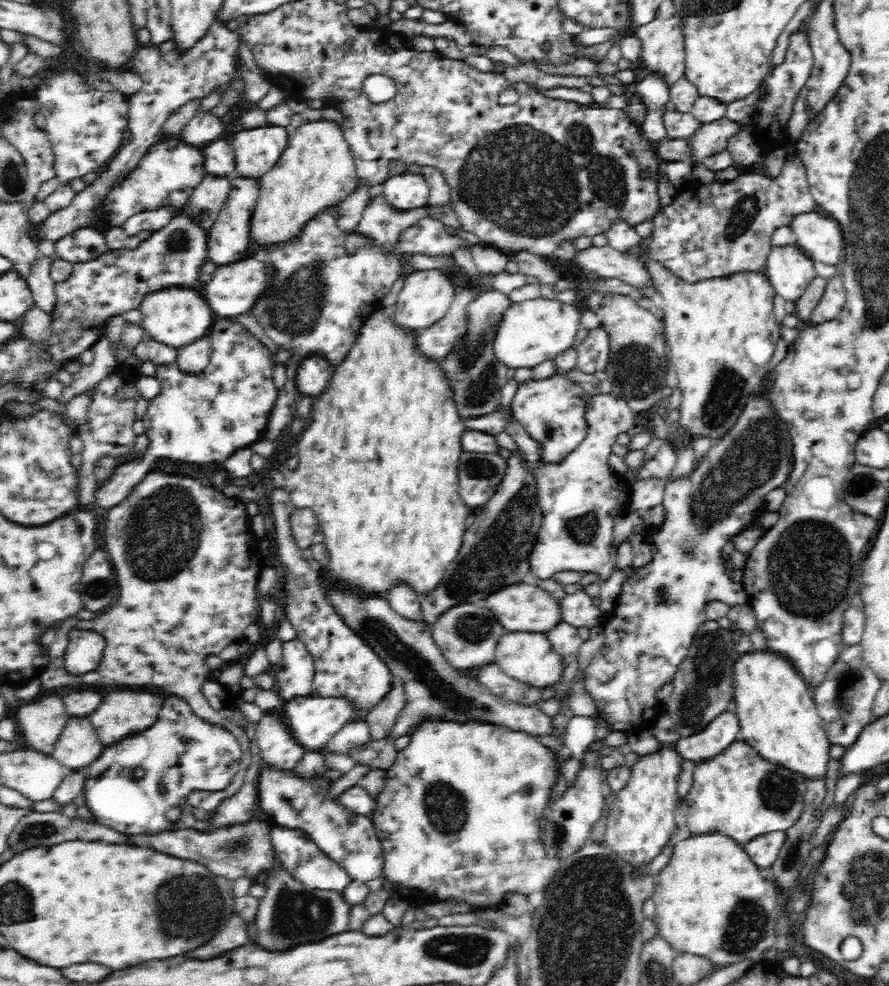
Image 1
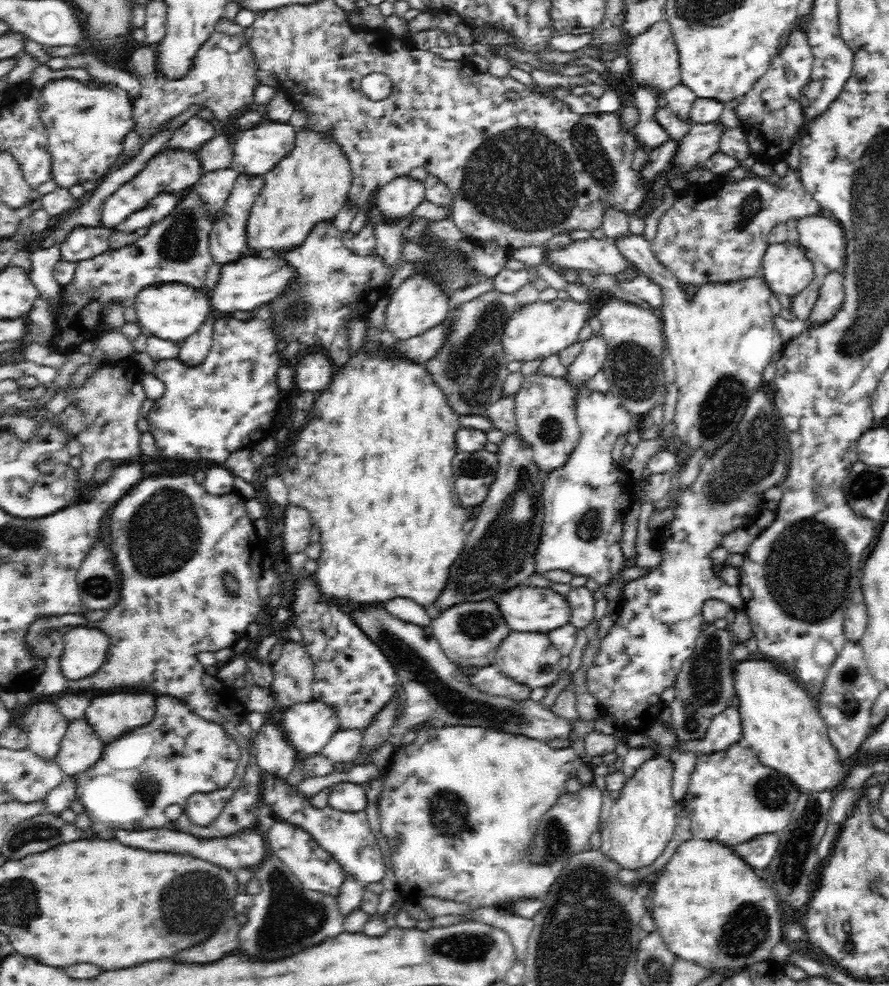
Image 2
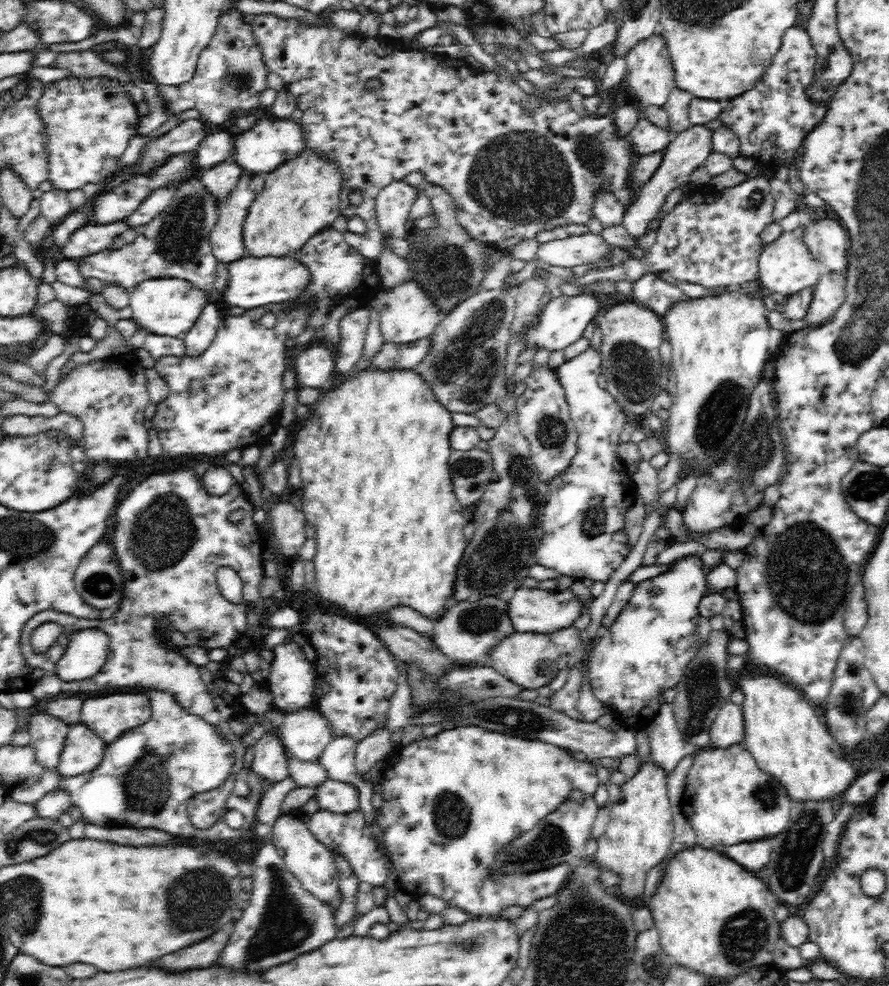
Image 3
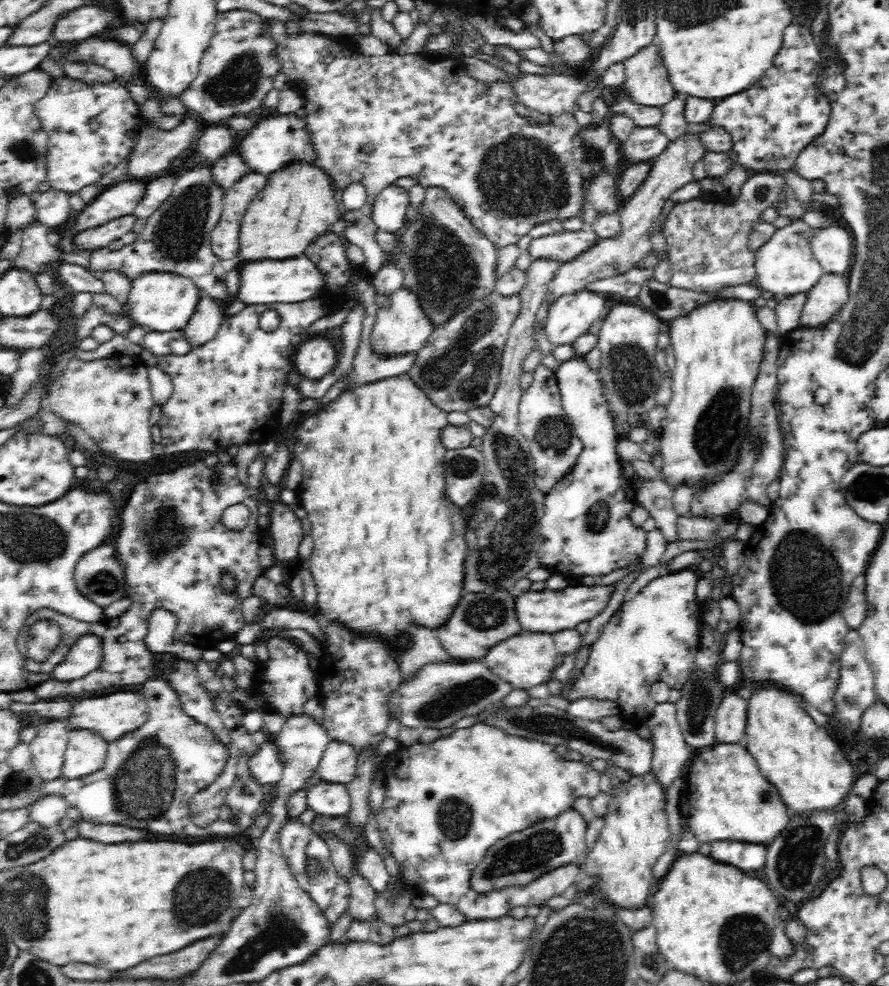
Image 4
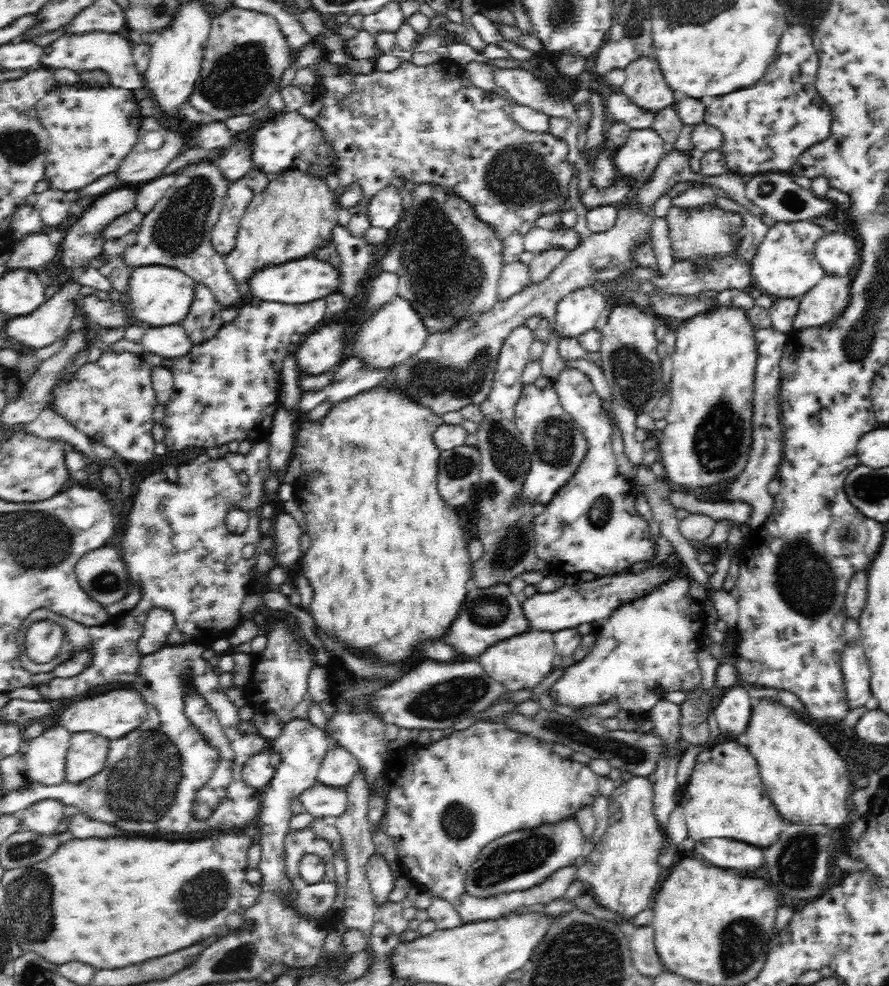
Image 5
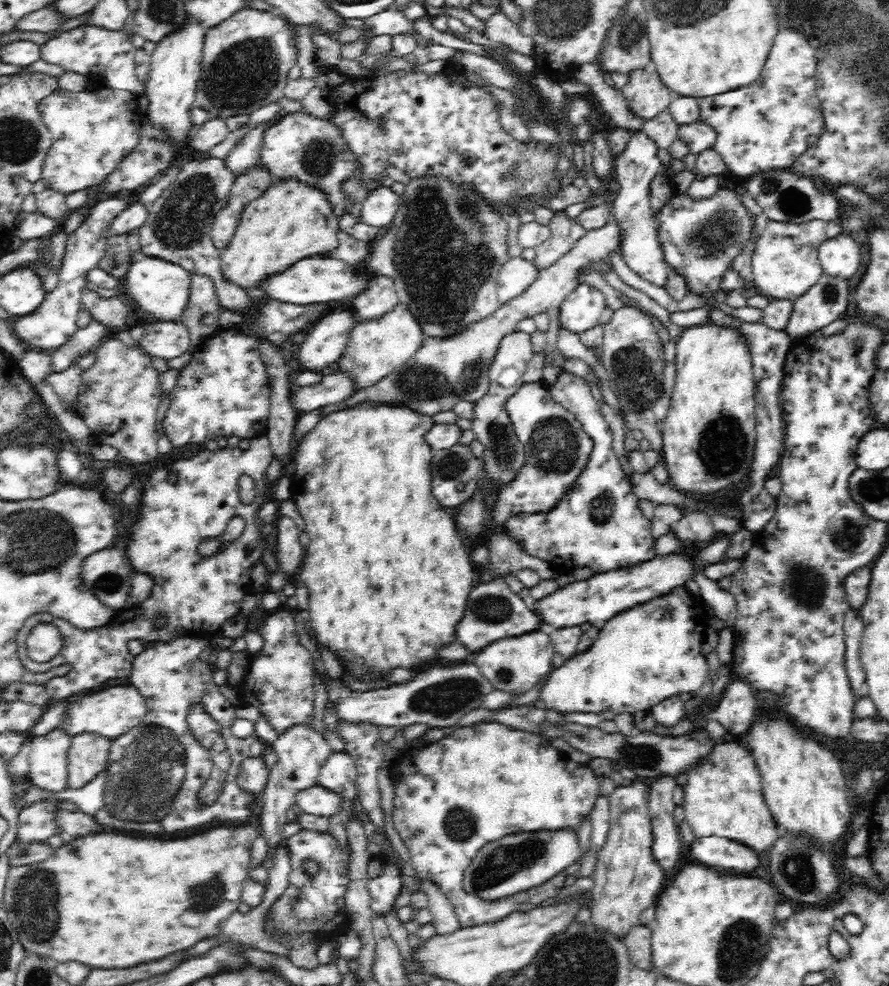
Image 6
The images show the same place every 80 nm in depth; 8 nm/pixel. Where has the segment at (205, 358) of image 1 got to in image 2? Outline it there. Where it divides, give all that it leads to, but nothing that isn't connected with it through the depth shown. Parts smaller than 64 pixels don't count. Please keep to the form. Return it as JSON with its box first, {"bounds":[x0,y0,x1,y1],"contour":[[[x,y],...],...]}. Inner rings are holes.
{"bounds":[179,308,218,365],"contour":[[[214,308],[210,309],[206,313],[204,322],[201,322],[198,330],[183,340],[179,358],[184,361],[184,363],[197,365],[208,356],[208,352],[210,352],[213,343],[214,324],[216,324],[216,320],[218,320],[218,318],[216,318],[218,314]]]}

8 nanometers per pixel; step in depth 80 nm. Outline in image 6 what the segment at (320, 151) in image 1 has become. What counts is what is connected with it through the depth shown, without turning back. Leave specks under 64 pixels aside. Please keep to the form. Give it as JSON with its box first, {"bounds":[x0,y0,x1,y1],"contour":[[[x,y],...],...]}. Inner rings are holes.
{"bounds":[221,180,338,289],"contour":[[[278,180],[242,212],[230,242],[221,251],[221,278],[238,288],[260,289],[264,280],[286,272],[300,260],[325,256],[338,248],[338,232],[338,218],[321,190],[297,180]]]}

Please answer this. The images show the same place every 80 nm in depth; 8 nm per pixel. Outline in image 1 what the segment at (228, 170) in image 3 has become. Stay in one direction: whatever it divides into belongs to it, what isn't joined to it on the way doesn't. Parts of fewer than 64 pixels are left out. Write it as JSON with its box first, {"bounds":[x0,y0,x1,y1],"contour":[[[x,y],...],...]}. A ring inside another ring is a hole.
{"bounds":[189,173,232,229],"contour":[[[207,173],[194,188],[189,205],[193,210],[193,217],[198,218],[202,227],[209,229],[214,226],[219,213],[226,208],[232,187],[231,180],[232,176]]]}

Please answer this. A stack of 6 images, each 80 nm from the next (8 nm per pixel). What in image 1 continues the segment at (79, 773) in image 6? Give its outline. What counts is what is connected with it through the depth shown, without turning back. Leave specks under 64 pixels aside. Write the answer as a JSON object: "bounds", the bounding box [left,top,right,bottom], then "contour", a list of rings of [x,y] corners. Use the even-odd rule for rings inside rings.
{"bounds":[51,716,105,772],"contour":[[[87,716],[70,717],[51,756],[67,771],[77,772],[98,760],[105,747]]]}

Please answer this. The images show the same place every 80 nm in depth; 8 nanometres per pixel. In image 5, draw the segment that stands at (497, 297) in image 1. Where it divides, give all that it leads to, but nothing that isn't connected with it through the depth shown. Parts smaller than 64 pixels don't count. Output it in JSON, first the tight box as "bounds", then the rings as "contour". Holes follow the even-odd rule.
{"bounds":[379,147,768,416],"contour":[[[667,147],[664,156],[662,156],[662,160],[658,162],[655,168],[656,172],[650,176],[648,182],[640,186],[640,190],[636,192],[637,196],[631,201],[631,204],[628,207],[624,206],[624,208],[618,210],[613,220],[614,224],[610,228],[607,228],[604,232],[591,233],[588,237],[582,238],[572,250],[568,251],[568,254],[560,261],[560,264],[558,264],[556,268],[553,268],[541,281],[526,285],[524,290],[521,290],[518,294],[513,294],[506,300],[499,300],[490,312],[485,312],[484,315],[468,316],[466,320],[461,320],[456,324],[452,330],[429,334],[423,348],[415,356],[406,360],[406,362],[391,369],[379,382],[379,388],[403,392],[410,400],[413,400],[416,404],[421,404],[422,408],[427,408],[432,411],[432,414],[437,414],[438,416],[452,411],[459,411],[460,408],[466,406],[466,404],[478,406],[490,392],[494,370],[496,370],[497,367],[496,363],[504,339],[514,328],[522,326],[522,324],[529,318],[532,318],[532,316],[544,316],[549,326],[552,328],[550,339],[548,343],[545,344],[542,357],[538,360],[540,360],[542,376],[548,377],[553,383],[560,372],[567,367],[565,363],[566,360],[560,357],[558,351],[558,333],[556,333],[556,329],[554,329],[556,328],[556,310],[558,302],[576,289],[590,287],[593,282],[597,280],[612,281],[620,277],[620,274],[624,274],[624,272],[634,268],[631,263],[631,248],[640,241],[647,241],[650,239],[650,236],[647,236],[647,234],[650,233],[651,226],[656,219],[653,206],[662,194],[668,194],[671,188],[678,182],[698,181],[710,184],[720,193],[721,197],[742,210],[752,212],[752,214],[758,216],[759,219],[763,219],[764,216],[768,215],[762,208],[746,199],[745,184],[747,177],[742,174],[736,174],[736,172],[730,170],[726,172],[726,174],[720,174],[720,176],[704,176],[702,173],[694,173],[690,169],[690,157],[691,153]]]}

